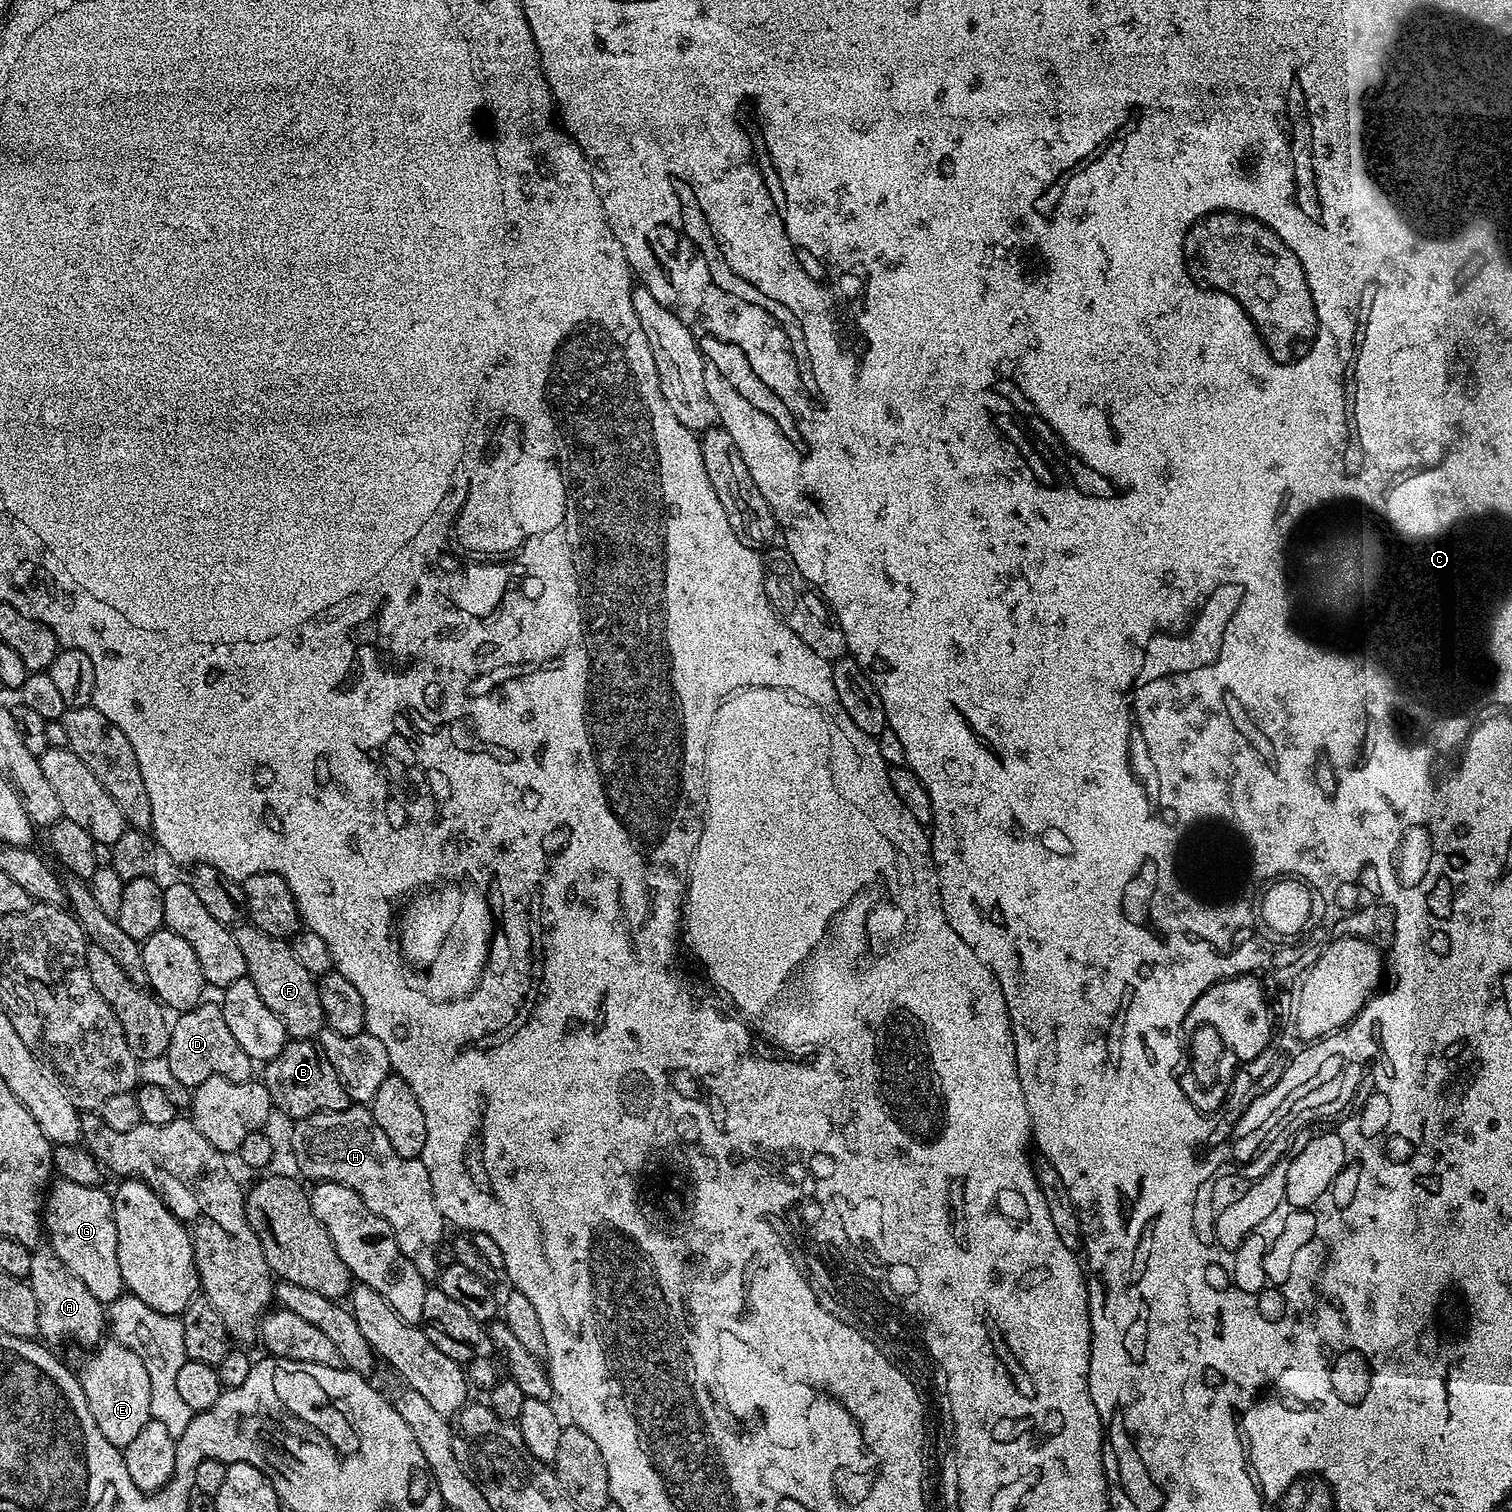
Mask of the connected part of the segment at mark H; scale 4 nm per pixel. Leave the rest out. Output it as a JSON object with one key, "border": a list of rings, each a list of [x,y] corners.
{"border":[[[349,1106],[346,1110],[326,1110],[318,1114],[310,1114],[306,1118],[295,1121],[292,1128],[292,1152],[296,1155],[296,1164],[300,1167],[301,1177],[309,1176],[312,1182],[329,1180],[335,1184],[354,1190],[366,1202],[366,1206],[374,1214],[378,1214],[390,1226],[402,1254],[422,1274],[425,1282],[437,1279],[436,1245],[445,1239],[446,1221],[438,1210],[438,1202],[434,1202],[434,1190],[430,1186],[430,1174],[423,1160],[402,1158],[394,1146],[382,1134],[382,1126],[374,1122],[374,1114],[368,1106]]]}

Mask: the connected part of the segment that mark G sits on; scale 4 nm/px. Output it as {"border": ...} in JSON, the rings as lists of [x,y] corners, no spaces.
{"border":[[[63,1178],[57,1181],[47,1193],[42,1213],[47,1243],[68,1269],[86,1282],[86,1290],[107,1306],[125,1291],[122,1270],[118,1266],[118,1234],[114,1226],[112,1197],[100,1186],[78,1186],[78,1182]]]}

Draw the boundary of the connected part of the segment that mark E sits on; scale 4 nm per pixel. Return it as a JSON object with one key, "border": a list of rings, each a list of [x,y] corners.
{"border":[[[115,1342],[101,1343],[89,1356],[92,1357],[85,1362],[84,1369],[79,1369],[78,1379],[86,1394],[90,1414],[94,1414],[98,1430],[102,1430],[102,1438],[122,1450],[134,1442],[142,1426],[152,1419],[150,1374],[146,1374],[146,1366],[142,1366],[142,1358],[138,1358],[134,1350]]]}

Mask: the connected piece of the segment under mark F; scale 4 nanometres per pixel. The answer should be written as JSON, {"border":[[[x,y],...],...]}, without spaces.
{"border":[[[251,922],[235,925],[234,935],[238,942],[238,950],[242,950],[242,958],[246,958],[246,975],[252,979],[258,994],[262,994],[262,1002],[278,1014],[289,1037],[294,1040],[311,1040],[325,1031],[326,1025],[322,1014],[322,1002],[318,998],[317,977],[311,976],[294,958],[294,950],[287,939],[271,936]]]}

